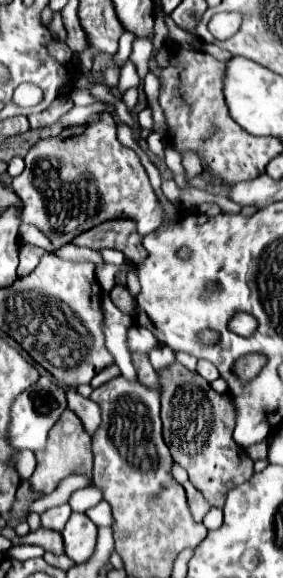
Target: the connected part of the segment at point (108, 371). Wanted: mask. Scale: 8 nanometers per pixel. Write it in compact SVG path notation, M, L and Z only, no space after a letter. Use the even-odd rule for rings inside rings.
M110 365L110 367L104 367L100 373L98 373L98 377L94 377L92 381L90 381L90 385L92 387L100 387L100 385L104 385L106 381L110 381L110 379L114 379L114 377L118 377L120 373L118 373L118 367L116 365Z

